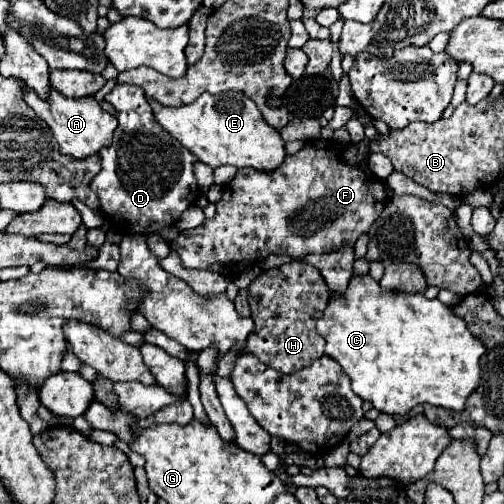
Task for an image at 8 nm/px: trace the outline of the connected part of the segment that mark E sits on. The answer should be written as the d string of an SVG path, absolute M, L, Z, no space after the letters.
M244 93L200 95L186 107L162 107L150 101L156 121L186 149L190 149L202 163L212 169L222 165L234 165L238 169L252 167L258 171L276 171L286 159L286 143L280 131L270 127L258 107Z

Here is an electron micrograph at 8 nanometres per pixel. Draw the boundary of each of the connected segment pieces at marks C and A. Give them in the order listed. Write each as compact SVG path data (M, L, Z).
M352 277L350 287L342 299L330 299L324 315L318 319L318 333L326 339L326 355L340 363L340 367L352 379L352 391L370 401L374 409L386 415L406 415L416 405L430 403L452 411L464 411L466 399L478 389L480 383L480 357L486 347L476 339L466 321L456 317L450 307L438 299L426 299L418 295L390 295L382 291L370 277Z
M24 87L24 99L26 103L36 111L36 115L48 123L50 131L54 133L60 153L68 155L72 159L86 159L90 155L100 153L102 147L108 147L112 143L114 131L118 127L118 119L110 113L104 113L100 103L90 97L90 99L66 99L62 95L58 95L58 91L52 89L50 93L50 103L42 103L42 99L38 99L38 95L34 95L32 91L26 91Z

